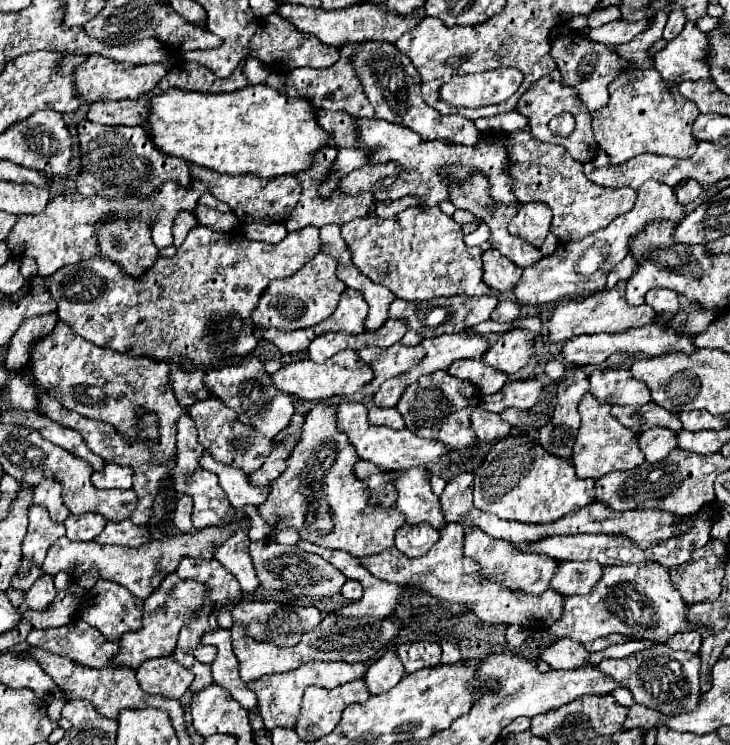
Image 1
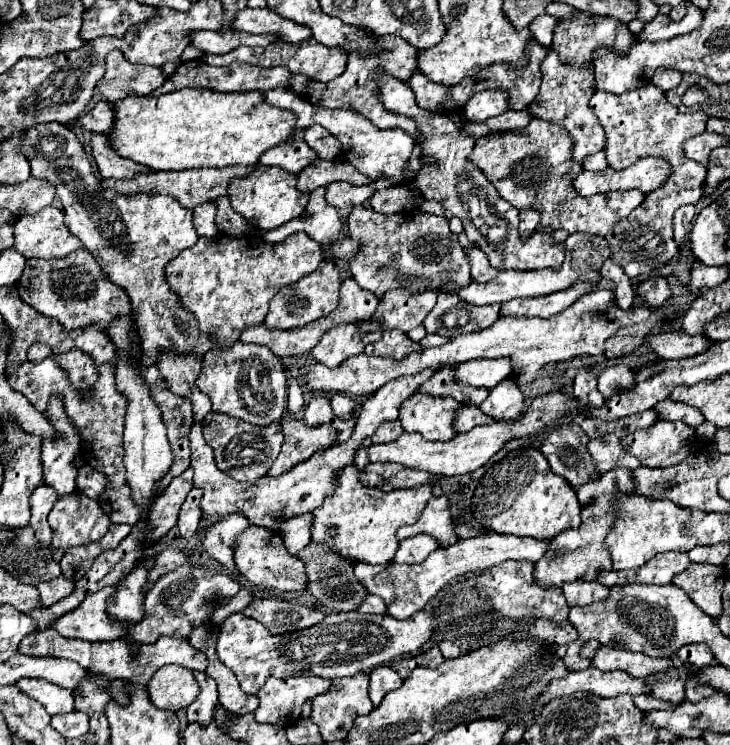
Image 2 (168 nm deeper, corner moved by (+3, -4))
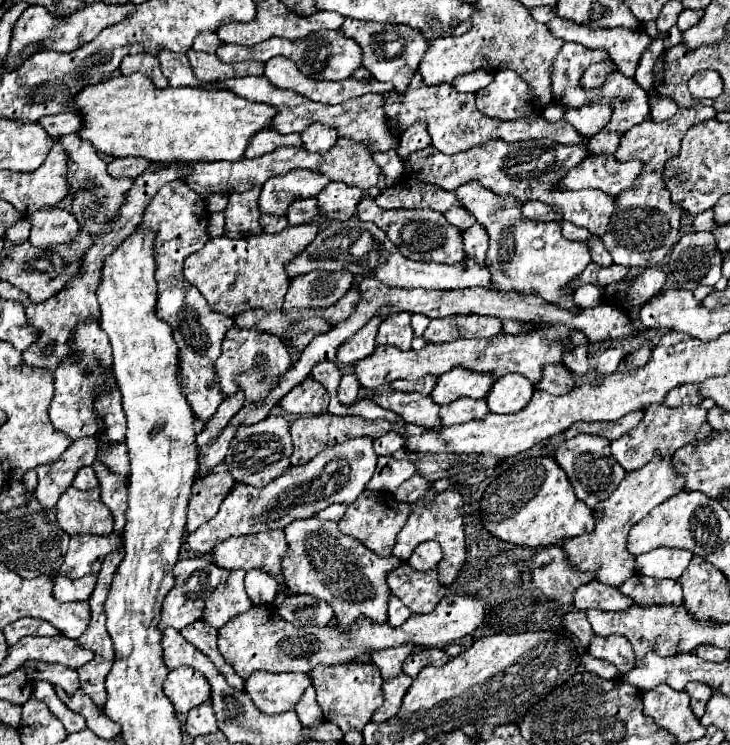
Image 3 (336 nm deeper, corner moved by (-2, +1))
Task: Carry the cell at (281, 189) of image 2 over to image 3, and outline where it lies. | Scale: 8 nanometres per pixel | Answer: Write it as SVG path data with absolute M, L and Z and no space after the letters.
M291 170L285 176L273 176L263 184L259 208L265 214L285 216L287 206L297 198L315 198L331 180L309 170Z

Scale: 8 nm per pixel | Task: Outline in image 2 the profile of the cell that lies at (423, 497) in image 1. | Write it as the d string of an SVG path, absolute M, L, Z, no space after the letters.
M444 495L432 497L428 501L428 505L424 507L424 511L420 513L416 523L412 523L408 527L400 527L398 539L412 537L412 535L418 535L418 533L428 533L428 535L436 537L442 547L450 547L458 541L454 527L452 527L452 515L450 515L450 509L448 509L448 499Z

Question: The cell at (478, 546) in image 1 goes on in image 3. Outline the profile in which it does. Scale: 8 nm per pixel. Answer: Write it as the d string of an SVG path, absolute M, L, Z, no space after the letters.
M657 456L647 466L627 472L627 476L613 492L613 496L593 510L595 530L591 534L561 542L561 548L565 550L569 562L581 572L595 572L597 580L603 584L609 584L613 588L621 586L625 580L629 580L629 576L637 572L635 556L629 554L627 550L627 534L631 526L635 526L641 518L645 518L657 504L681 492L683 486L685 478L681 478L681 474L675 470L673 456Z

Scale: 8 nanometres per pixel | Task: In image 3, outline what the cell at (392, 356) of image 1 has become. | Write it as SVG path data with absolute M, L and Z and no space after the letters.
M399 312L381 322L377 344L389 344L389 346L397 346L399 350L411 350L411 340L413 340L411 314Z

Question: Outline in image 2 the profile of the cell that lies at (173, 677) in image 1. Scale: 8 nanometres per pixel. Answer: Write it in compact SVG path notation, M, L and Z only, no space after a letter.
M164 665L146 685L150 701L158 709L178 711L188 707L200 693L190 669L180 665Z

